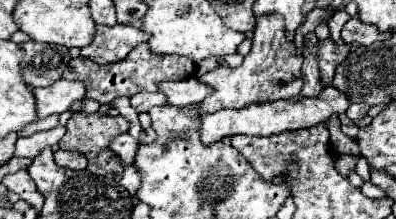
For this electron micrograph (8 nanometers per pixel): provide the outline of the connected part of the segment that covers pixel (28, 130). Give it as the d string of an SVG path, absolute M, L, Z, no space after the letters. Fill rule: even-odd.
M52 114L46 118L38 120L38 122L35 122L34 124L28 125L26 128L24 128L24 130L20 134L20 137L28 137L32 134L35 134L36 132L50 130L58 125L59 115Z

